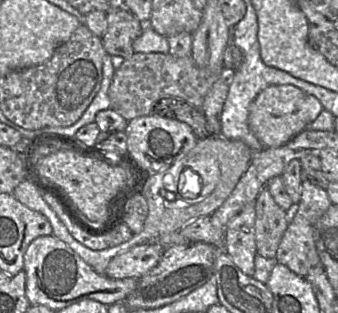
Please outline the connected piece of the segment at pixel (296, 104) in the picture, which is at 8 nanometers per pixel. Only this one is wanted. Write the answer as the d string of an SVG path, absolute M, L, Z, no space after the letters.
M273 85L262 90L249 106L248 125L255 137L267 148L286 144L308 128L321 111L322 103L313 95L293 85Z

